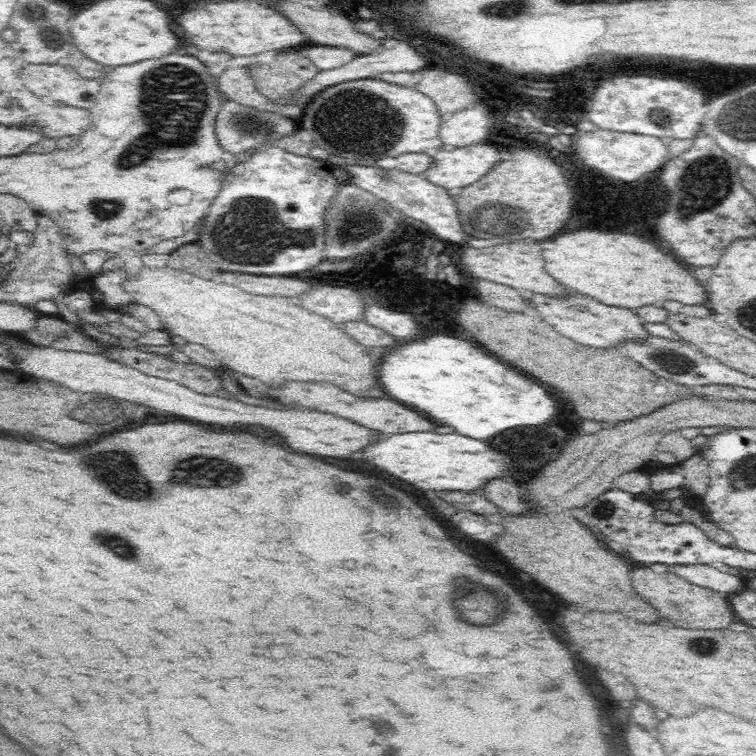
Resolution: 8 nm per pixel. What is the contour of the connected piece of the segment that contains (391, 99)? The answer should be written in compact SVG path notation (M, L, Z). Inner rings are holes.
M356 79L322 90L304 104L302 116L296 122L298 131L308 137L320 150L350 164L367 167L368 162L395 157L403 152L421 152L422 148L438 146L438 114L432 101L412 87L400 88L378 79Z

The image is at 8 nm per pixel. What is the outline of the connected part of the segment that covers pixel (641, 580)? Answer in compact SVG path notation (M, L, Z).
M646 568L634 570L630 576L630 586L646 604L650 604L656 610L656 614L660 618L664 618L664 620L668 620L680 628L720 630L720 628L728 628L731 622L736 621L736 617L727 602L727 593L712 592L708 588L692 586L682 578L668 574L668 572L666 574L654 574Z

